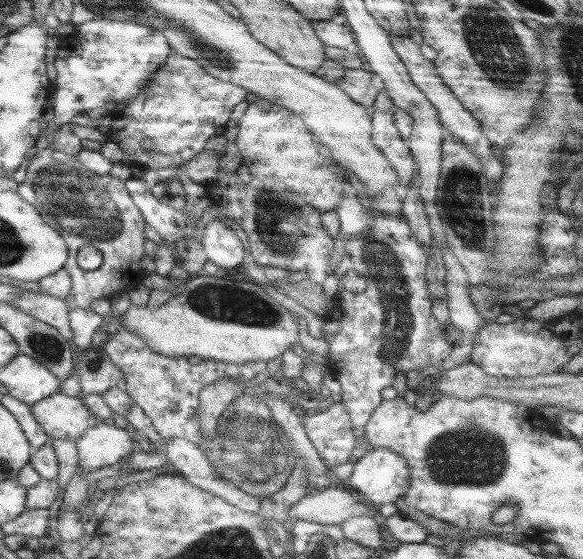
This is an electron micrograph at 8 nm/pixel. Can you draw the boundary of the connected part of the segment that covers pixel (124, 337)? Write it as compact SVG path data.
M120 328L116 334L102 345L108 359L123 373L121 386L130 398L144 411L154 425L158 437L166 439L186 439L192 443L202 442L201 428L198 422L199 392L205 386L220 379L232 378L249 382L253 377L267 370L262 361L232 365L211 362L202 359L200 364L190 364L188 358L166 358L156 354L142 338L132 336L126 328Z

